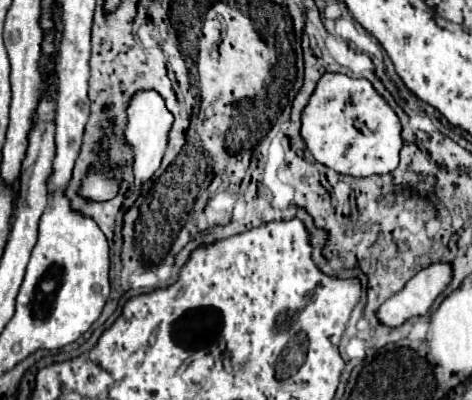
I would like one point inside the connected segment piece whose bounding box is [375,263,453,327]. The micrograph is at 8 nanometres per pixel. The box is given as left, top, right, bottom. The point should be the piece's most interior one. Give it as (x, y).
(416, 298)

